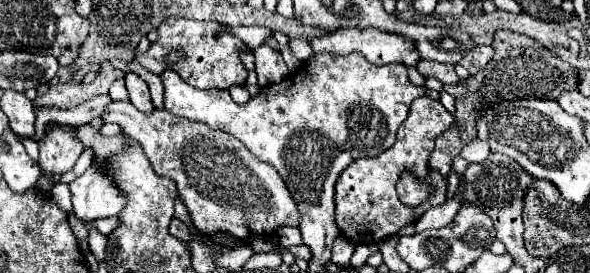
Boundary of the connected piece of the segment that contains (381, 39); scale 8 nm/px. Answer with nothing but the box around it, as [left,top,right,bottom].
[309,28,419,66]

